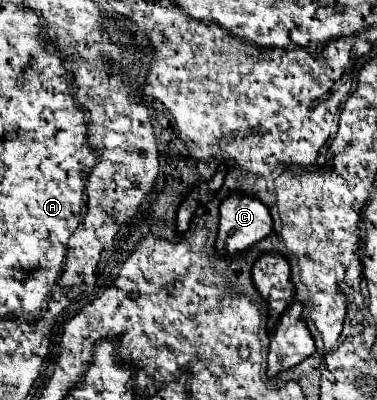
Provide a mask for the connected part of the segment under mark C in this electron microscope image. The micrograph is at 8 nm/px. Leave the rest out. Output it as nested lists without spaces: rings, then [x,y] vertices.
[[[231,194],[221,202],[221,224],[217,236],[217,252],[221,256],[235,256],[253,242],[269,236],[273,220],[269,208],[247,194]]]

